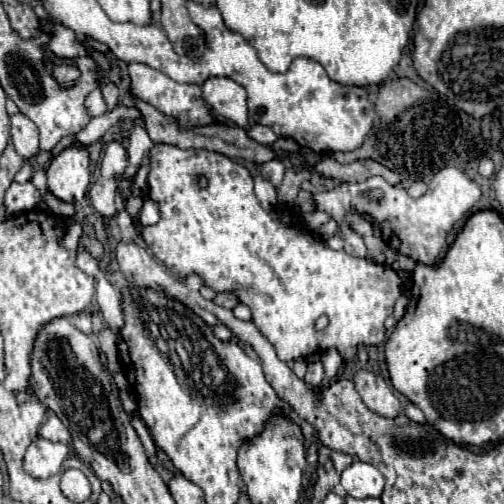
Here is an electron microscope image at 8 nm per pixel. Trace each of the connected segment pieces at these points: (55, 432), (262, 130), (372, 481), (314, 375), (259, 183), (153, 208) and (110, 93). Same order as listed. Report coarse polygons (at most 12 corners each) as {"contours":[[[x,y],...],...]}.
{"contours":[[[47,413],[39,435],[71,443],[71,435],[55,413]],[[253,125],[247,131],[251,139],[273,145],[277,135],[265,125]],[[355,461],[341,485],[355,499],[379,497],[385,477],[377,467]],[[321,361],[307,367],[305,381],[319,385],[323,381]],[[255,177],[255,195],[265,211],[275,209],[277,191],[269,181]],[[147,197],[139,213],[141,225],[159,221],[159,203]],[[113,83],[103,85],[103,99],[107,111],[117,107],[119,97],[117,87]]]}

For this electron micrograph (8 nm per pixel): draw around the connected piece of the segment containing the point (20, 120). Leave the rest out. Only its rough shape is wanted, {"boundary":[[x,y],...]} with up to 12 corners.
{"boundary":[[21,113],[11,117],[11,139],[21,157],[39,153],[39,131]]}

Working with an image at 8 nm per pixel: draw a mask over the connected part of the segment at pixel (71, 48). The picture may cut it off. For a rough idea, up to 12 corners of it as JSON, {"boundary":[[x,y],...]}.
{"boundary":[[53,23],[49,49],[57,57],[87,55],[73,31]]}

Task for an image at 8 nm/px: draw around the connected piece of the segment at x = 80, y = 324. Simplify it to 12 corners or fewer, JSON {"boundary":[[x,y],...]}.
{"boundary":[[87,311],[77,313],[73,323],[83,333],[91,335],[91,317]]}

